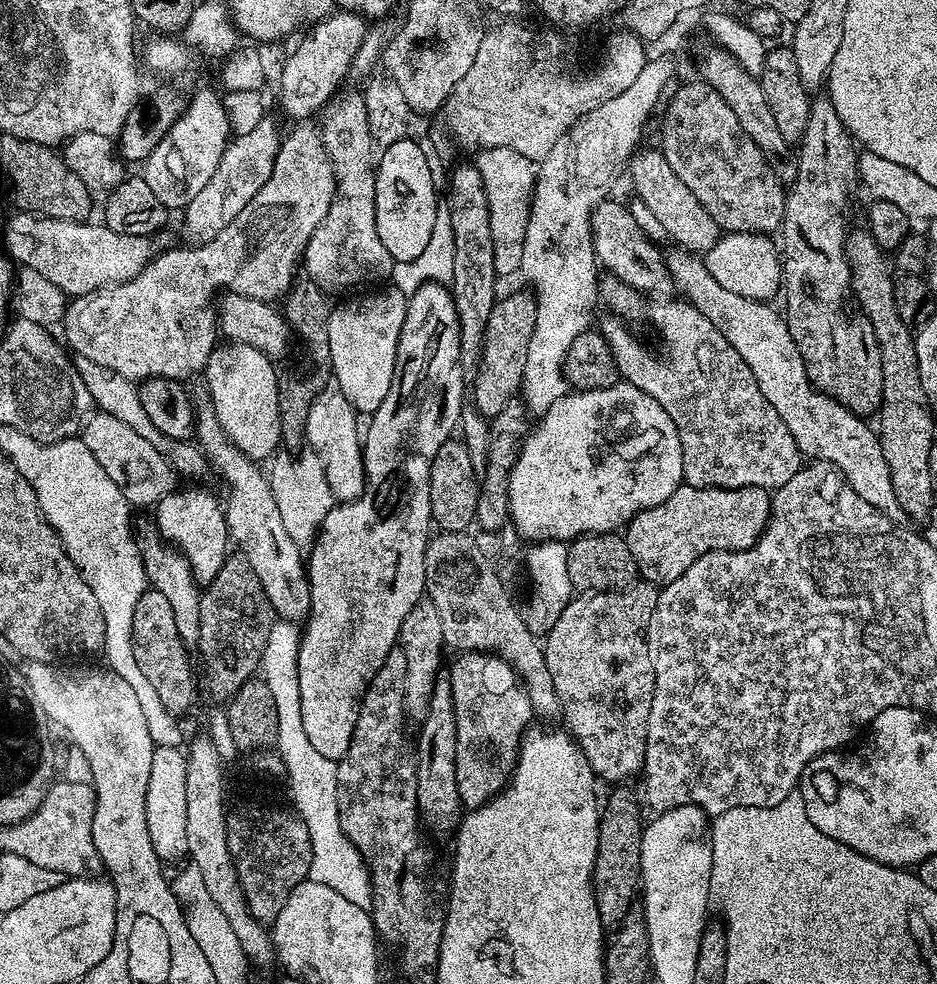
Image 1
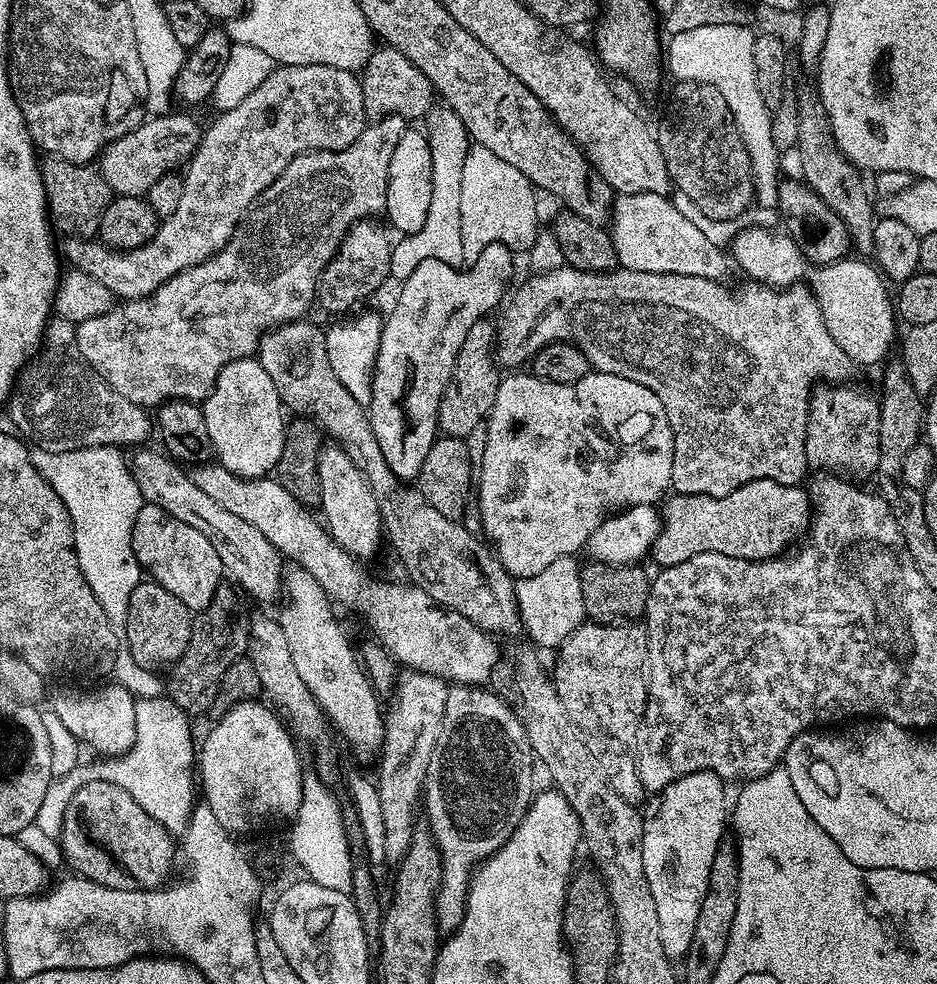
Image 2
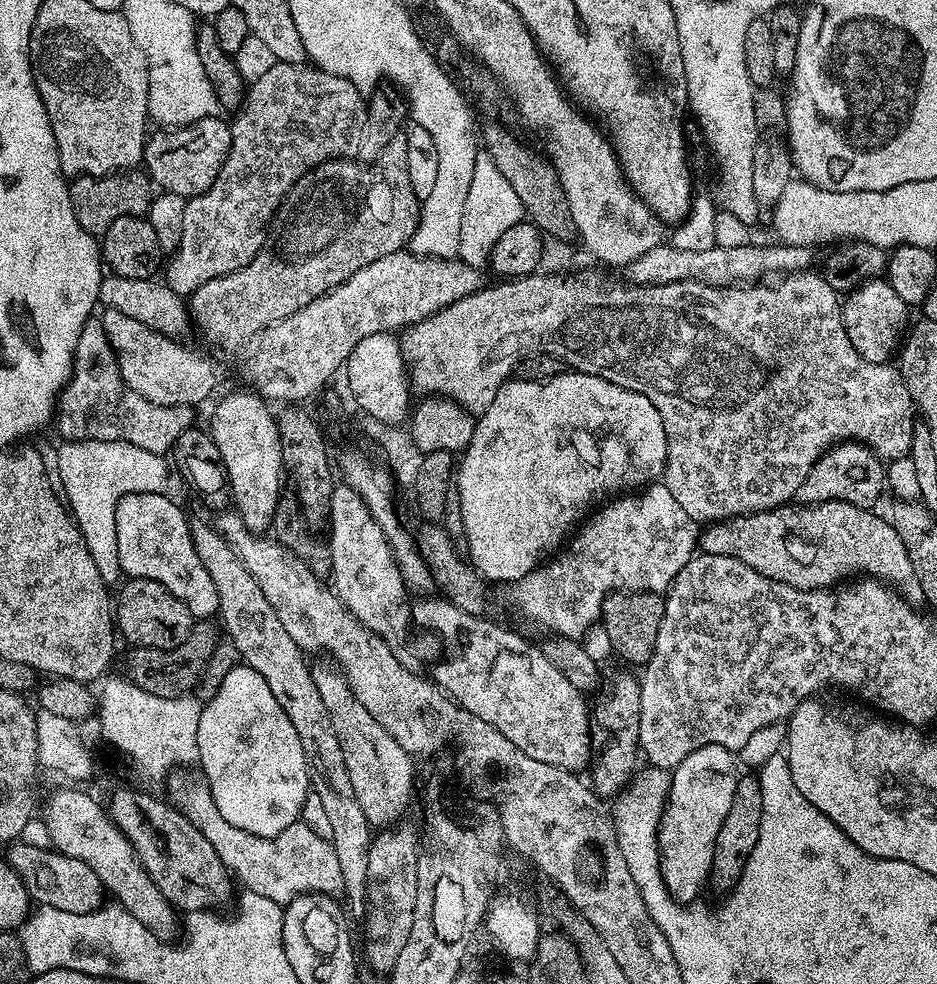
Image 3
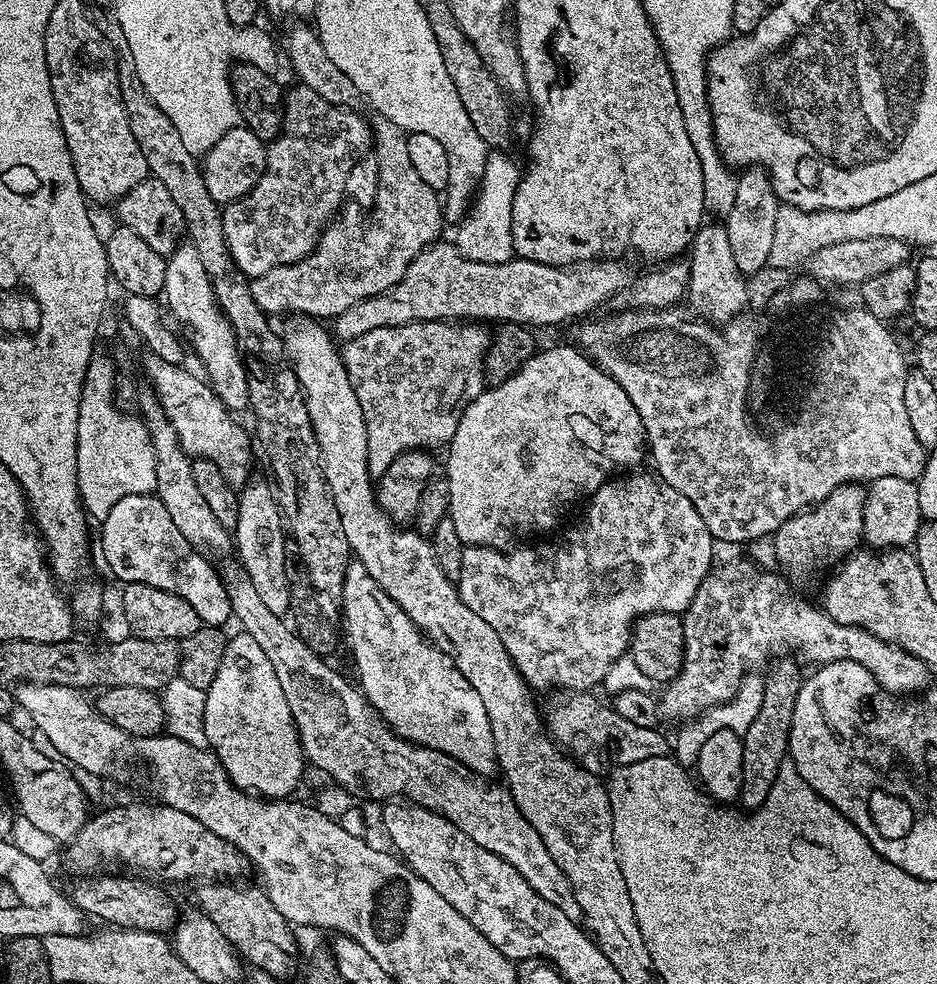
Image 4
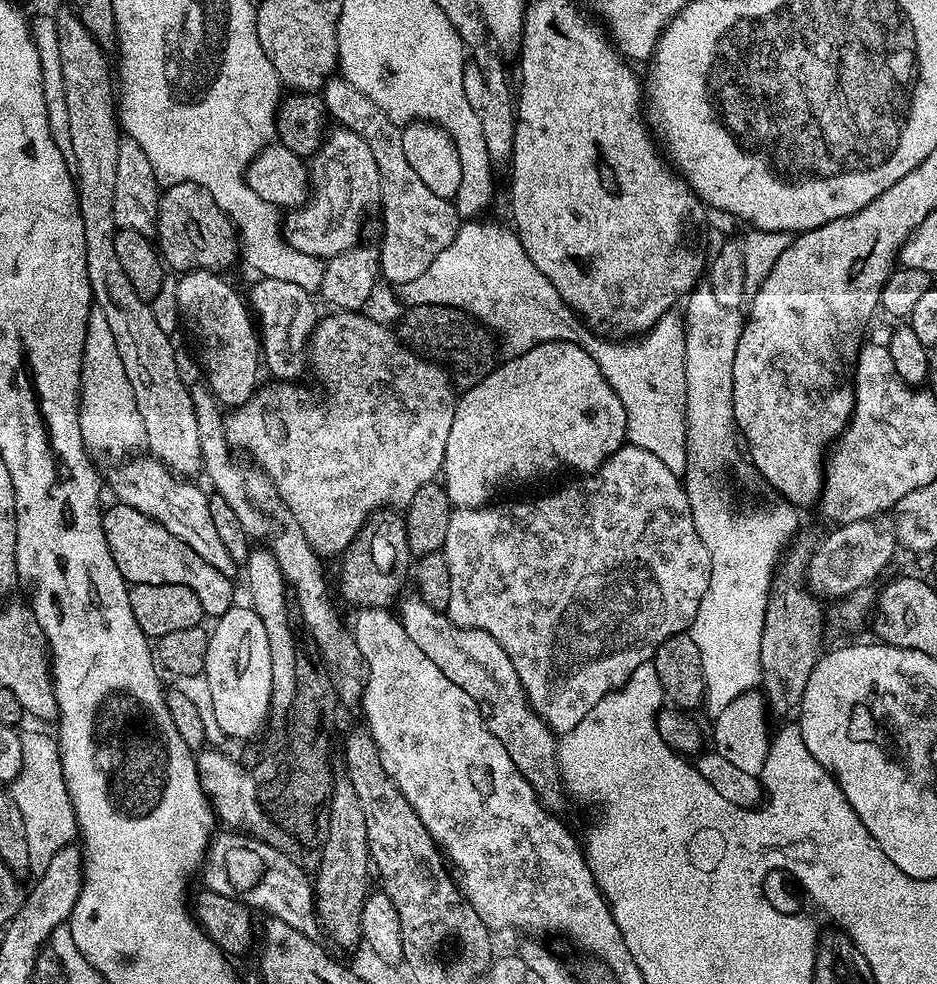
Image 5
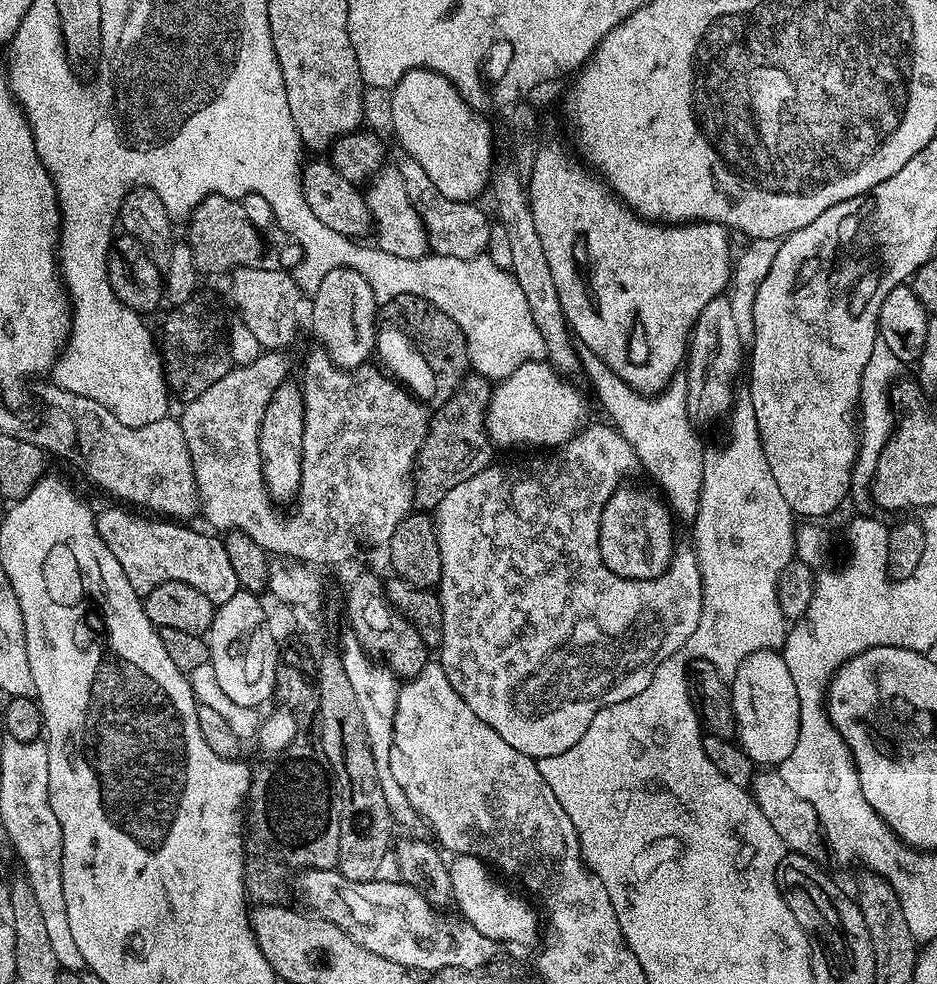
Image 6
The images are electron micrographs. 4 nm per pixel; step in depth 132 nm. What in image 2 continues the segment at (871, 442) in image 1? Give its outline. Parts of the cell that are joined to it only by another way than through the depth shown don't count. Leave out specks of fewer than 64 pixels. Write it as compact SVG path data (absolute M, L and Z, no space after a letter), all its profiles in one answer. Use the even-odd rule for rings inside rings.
M617 195L610 217L610 235L616 251L616 262L621 268L723 281L728 272L728 264L730 266L725 249L707 241L706 234L702 234L702 230L698 230L690 218L685 218L668 196Z

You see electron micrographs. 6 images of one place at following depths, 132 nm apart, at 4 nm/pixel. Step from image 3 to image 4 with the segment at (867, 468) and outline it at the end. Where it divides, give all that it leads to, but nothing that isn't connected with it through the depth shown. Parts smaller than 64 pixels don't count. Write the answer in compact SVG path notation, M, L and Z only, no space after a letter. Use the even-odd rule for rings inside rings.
M843 484L822 502L813 504L797 516L782 522L782 526L778 526L774 534L776 560L781 568L779 571L789 581L808 580L815 572L827 573L849 554L857 551L864 535L865 495L865 489L861 485Z

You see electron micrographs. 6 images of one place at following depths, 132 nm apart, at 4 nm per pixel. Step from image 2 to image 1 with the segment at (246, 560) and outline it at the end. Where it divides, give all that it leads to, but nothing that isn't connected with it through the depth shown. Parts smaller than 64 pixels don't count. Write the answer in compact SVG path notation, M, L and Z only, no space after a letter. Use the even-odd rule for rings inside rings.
M101 410L93 411L83 421L82 439L86 450L90 450L90 454L94 454L94 458L98 460L98 466L102 466L102 470L110 474L114 486L118 486L118 490L122 490L129 504L137 509L151 509L177 487L177 473L167 464L164 456L141 435L134 434L130 427L120 422L118 418Z

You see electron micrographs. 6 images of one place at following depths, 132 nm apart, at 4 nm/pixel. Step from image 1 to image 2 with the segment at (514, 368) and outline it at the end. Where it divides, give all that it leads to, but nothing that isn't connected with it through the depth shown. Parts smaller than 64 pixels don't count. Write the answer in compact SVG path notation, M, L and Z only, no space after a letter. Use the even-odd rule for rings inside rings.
M485 318L474 322L474 326L470 326L470 334L466 334L466 342L462 342L462 350L458 350L454 372L442 394L436 419L439 431L445 436L466 437L474 426L487 421L494 406L494 398L498 394L502 376L501 373L496 373L498 361L494 355L498 343L498 328L490 321L491 319Z

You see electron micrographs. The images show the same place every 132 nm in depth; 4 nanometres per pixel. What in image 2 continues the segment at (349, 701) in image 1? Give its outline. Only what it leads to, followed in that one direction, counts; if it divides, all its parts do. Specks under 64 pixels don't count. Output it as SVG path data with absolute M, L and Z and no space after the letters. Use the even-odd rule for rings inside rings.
M491 244L486 246L486 250L482 250L482 254L478 254L478 258L471 261L463 270L450 266L446 260L426 258L426 262L418 262L418 266L414 266L414 274L407 276L399 285L400 293L396 296L396 305L393 306L392 313L389 316L385 315L383 317L384 329L382 330L382 338L380 339L380 345L376 351L376 358L370 373L372 400L366 405L368 421L370 421L374 430L374 438L378 438L378 446L382 446L382 458L386 458L386 466L390 466L390 470L394 470L397 480L412 482L419 477L422 470L422 462L426 462L426 454L430 454L430 446L436 441L438 435L438 425L436 423L438 410L442 402L442 394L446 390L446 386L454 372L454 362L458 358L458 350L462 350L462 342L466 342L466 334L470 334L470 326L474 326L474 322L483 320L489 314L492 314L488 312L494 311L493 313L495 313L501 307L502 301L509 291L508 283L512 280L512 256L514 256L513 249L507 248L504 244Z

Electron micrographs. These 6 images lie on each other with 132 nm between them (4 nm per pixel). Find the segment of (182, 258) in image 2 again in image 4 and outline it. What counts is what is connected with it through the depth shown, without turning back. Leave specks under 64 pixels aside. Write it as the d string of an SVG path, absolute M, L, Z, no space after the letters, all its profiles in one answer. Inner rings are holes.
M296 86L296 89L294 89L293 92L289 94L289 96L287 93L287 95L285 95L282 100L282 127L280 130L280 134L279 134L279 136L276 137L275 140L271 141L271 143L269 143L267 145L266 155L264 157L264 172L262 173L262 175L260 175L260 181L258 181L257 184L252 187L252 191L247 192L247 194L244 195L242 198L238 198L237 200L232 201L231 204L227 205L227 207L225 207L223 209L222 219L224 221L224 233L226 234L226 246L230 250L230 254L234 258L234 262L238 266L238 270L240 272L244 273L244 275L249 278L255 278L257 276L261 276L262 274L266 274L270 270L274 270L275 268L278 268L278 267L282 266L283 264L293 264L294 262L298 262L299 260L305 260L308 257L308 255L312 253L312 249L318 240L318 231L316 232L316 212L320 216L328 216L331 214L332 211L335 210L335 208L336 208L336 192L337 192L337 196L338 196L338 189L341 187L342 181L346 178L346 174L350 174L350 166L352 165L353 160L359 159L360 156L364 155L365 152L369 151L369 148L370 148L370 124L369 124L369 121L367 119L363 120L363 118L360 117L358 113L351 112L350 109L343 108L342 105L335 104L335 102L332 100L335 100L335 99L329 98L323 92L315 92L314 90L310 90L309 88L305 88L303 86ZM316 164L321 164L321 166L324 167L326 171L333 172L333 174L336 176L316 177Z

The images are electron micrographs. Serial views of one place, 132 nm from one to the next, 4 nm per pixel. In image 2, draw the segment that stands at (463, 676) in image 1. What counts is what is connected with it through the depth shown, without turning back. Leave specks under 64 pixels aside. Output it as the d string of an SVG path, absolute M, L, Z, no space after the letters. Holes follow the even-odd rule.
M454 684L449 687L438 746L434 746L434 754L430 754L430 766L426 766L422 812L428 815L426 827L440 852L440 888L436 891L435 902L436 926L444 934L455 933L460 927L468 901L468 886L476 869L499 848L506 846L534 799L534 757L524 723L513 709L511 712L488 690L487 687L471 684Z

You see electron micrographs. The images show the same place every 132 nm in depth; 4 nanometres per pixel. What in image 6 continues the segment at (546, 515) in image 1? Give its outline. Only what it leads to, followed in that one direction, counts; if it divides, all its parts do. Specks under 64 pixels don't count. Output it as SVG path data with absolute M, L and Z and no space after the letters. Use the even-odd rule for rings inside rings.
M531 360L514 374L499 381L488 403L486 427L489 441L497 449L516 448L521 444L532 450L555 450L576 435L585 423L588 404L571 384L544 360ZM500 447L500 448L499 448Z

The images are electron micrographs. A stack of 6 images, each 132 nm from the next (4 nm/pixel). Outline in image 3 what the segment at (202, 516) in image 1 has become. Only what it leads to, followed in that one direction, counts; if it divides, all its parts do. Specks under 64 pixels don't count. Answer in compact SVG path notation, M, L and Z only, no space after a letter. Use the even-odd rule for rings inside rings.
M164 492L126 494L116 507L118 534L118 562L125 577L133 580L158 582L190 610L194 618L212 618L220 611L218 590L206 574L198 550L192 541L193 525L188 524L184 512Z

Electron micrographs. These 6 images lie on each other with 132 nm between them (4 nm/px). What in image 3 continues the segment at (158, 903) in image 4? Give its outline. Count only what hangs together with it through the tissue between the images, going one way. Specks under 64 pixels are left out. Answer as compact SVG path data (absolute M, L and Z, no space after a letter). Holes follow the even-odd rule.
M23 842L13 843L8 850L9 852L6 853L8 865L16 871L18 878L22 878L29 897L35 903L36 900L40 903L37 905L53 912L86 914L97 911L105 903L104 884L98 878L98 874L94 874L94 870L86 866L86 862L78 862L78 858L70 858L51 847L39 848Z

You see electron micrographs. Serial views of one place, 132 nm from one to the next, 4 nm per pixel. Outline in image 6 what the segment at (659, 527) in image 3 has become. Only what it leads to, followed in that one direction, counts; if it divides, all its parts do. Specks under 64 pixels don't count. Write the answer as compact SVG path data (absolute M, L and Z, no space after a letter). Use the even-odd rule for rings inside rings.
M585 423L576 435L571 436L559 448L549 451L547 454L533 455L536 456L533 460L520 460L517 464L489 463L488 467L483 468L478 474L466 478L466 482L458 482L458 486L454 486L454 490L450 490L450 494L446 494L446 498L442 498L442 502L434 509L438 550L442 554L442 574L438 585L438 595L442 602L442 642L438 649L438 655L440 655L438 656L438 662L442 666L446 678L450 678L450 686L454 686L454 690L458 690L462 702L466 702L466 706L470 706L470 710L474 710L474 714L478 714L478 718L482 718L482 722L486 722L486 726L490 726L495 730L505 742L510 742L510 746L514 746L514 750L518 750L518 754L526 754L535 761L550 758L554 754L562 754L566 750L570 750L570 746L574 746L574 742L578 742L578 738L582 738L582 734L586 734L586 726L590 726L590 722L594 718L594 714L598 714L598 710L602 710L606 706L614 706L614 702L626 702L626 698L634 698L634 694L642 694L642 690L646 690L646 686L650 686L650 678L654 678L654 670L658 670L658 666L662 666L662 662L666 662L666 658L670 658L676 652L681 651L691 641L694 630L698 627L698 618L702 614L702 578L700 577L700 567L696 561L695 551L677 551L673 555L672 563L669 564L667 570L662 575L649 580L630 580L627 576L619 576L610 571L602 562L602 554L598 546L598 530L602 522L602 510L606 506L606 502L610 502L610 494L614 494L616 489L625 483L624 475L627 472L637 471L638 468L638 461L630 442L626 442L626 438L622 438L622 434L617 428L613 428L611 423L603 423Z

